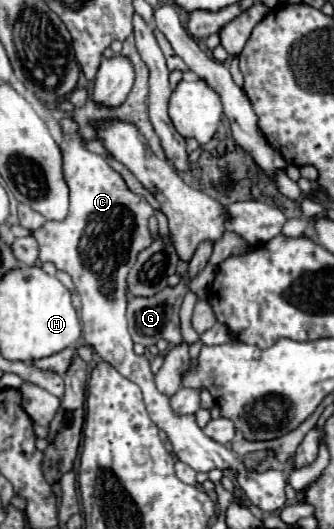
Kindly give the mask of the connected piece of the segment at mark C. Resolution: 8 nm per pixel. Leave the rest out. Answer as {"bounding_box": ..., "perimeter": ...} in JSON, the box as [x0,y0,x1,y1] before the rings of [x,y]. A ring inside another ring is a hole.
{"bounding_box":[32,119,288,513],"perimeter":[[[64,119],[60,125],[64,133],[62,151],[64,177],[70,187],[70,213],[66,221],[46,221],[46,225],[36,229],[32,235],[40,245],[40,261],[54,263],[56,269],[66,271],[76,285],[82,303],[80,321],[84,341],[92,345],[106,363],[116,367],[120,375],[142,389],[144,403],[154,425],[162,429],[170,439],[180,439],[182,463],[190,465],[198,473],[208,473],[212,469],[232,469],[240,489],[246,493],[246,499],[252,501],[252,505],[266,513],[282,509],[288,501],[288,477],[284,475],[284,471],[248,471],[242,457],[202,433],[202,429],[196,425],[194,415],[178,417],[168,403],[170,399],[158,393],[148,359],[134,353],[134,343],[126,325],[126,275],[134,265],[136,255],[152,243],[148,219],[154,215],[154,209],[142,195],[128,191],[122,175],[116,173],[104,157],[90,153],[80,145],[78,125],[74,121]]]}

